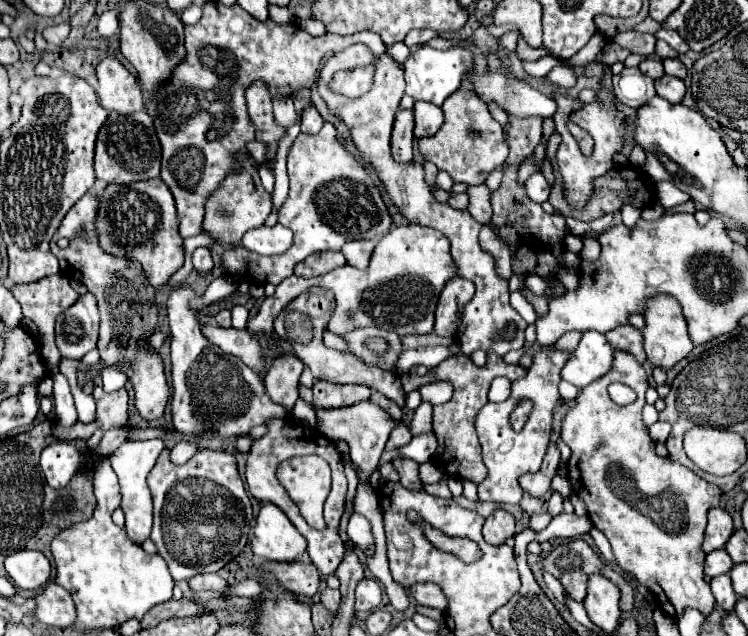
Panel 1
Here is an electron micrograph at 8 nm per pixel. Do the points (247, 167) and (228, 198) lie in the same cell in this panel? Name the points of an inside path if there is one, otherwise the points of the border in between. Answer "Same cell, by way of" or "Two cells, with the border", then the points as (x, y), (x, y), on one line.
Same cell, by way of (234, 180)

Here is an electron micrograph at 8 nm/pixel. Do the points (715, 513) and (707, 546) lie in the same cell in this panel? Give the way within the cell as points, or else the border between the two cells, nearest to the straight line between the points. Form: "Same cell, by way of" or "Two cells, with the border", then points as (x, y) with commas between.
Same cell, by way of (715, 539)

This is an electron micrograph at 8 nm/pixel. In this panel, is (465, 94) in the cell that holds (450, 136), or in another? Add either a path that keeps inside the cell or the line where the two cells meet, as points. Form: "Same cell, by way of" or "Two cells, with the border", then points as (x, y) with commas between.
Same cell, by way of (454, 120)

